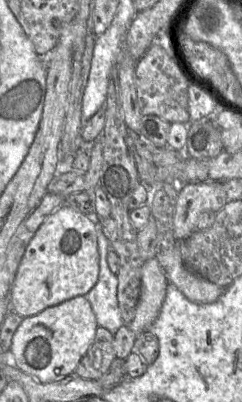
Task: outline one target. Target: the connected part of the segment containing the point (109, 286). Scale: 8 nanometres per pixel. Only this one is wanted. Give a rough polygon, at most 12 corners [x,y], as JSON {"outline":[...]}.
{"outline":[[96,223],[99,277],[85,296],[98,326],[112,334],[124,324],[110,241]]}

